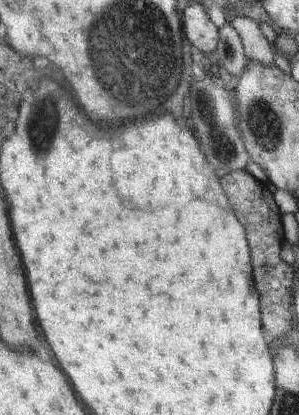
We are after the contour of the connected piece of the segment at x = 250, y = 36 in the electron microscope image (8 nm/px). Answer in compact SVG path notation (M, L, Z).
M236 17L231 25L240 35L244 54L248 61L255 61L261 65L272 67L274 63L274 54L271 44L262 33L259 24L246 17Z

